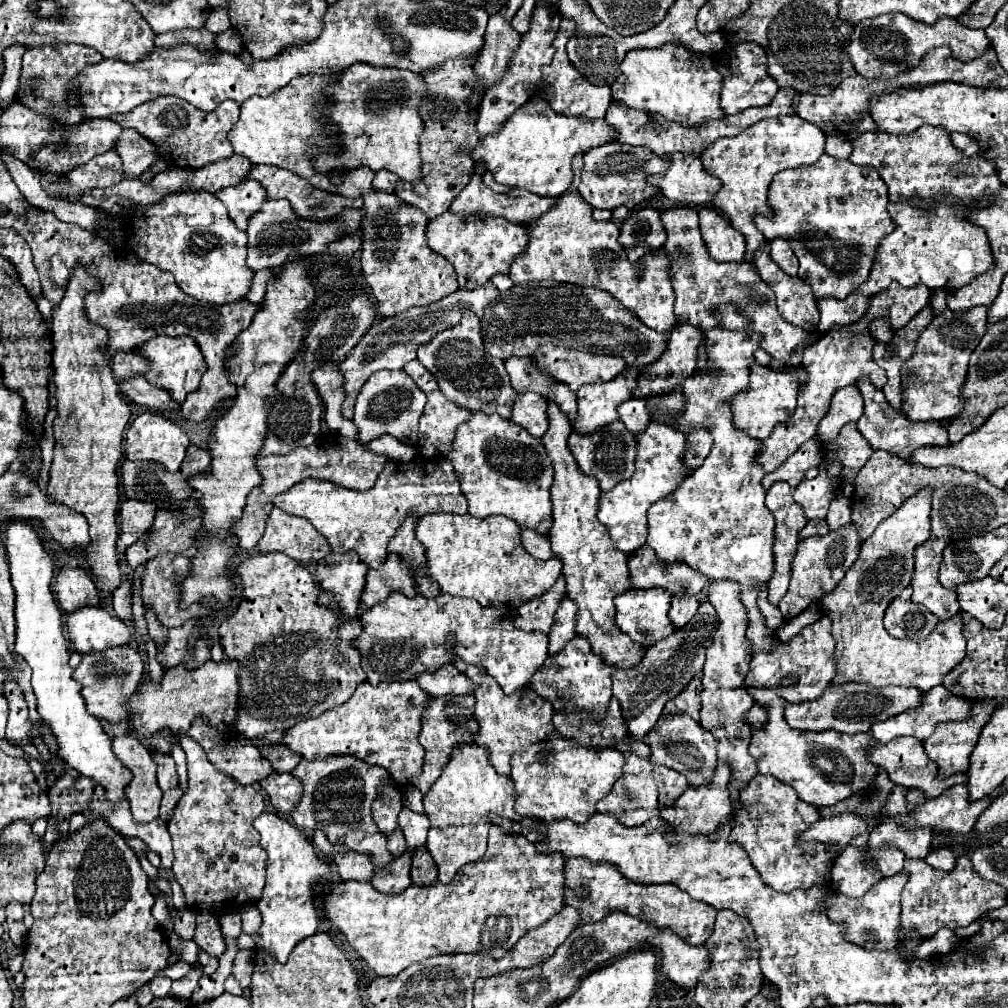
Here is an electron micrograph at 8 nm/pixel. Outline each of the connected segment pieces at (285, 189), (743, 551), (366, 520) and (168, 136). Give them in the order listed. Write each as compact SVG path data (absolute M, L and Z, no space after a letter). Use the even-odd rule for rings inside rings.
M255 166L251 172L249 172L249 178L257 180L259 184L263 184L267 188L267 196L269 198L287 198L293 206L293 210L305 218L305 220L327 220L327 218L333 218L335 214L339 214L343 208L351 206L351 208L361 208L363 206L363 200L361 198L345 198L345 196L339 196L339 194L329 194L325 190L319 190L319 188L313 188L307 180L299 178L297 174L289 172L289 170L281 170L281 168L269 168L269 166Z
M709 328L703 332L701 344L697 348L697 370L693 376L683 382L685 408L681 408L679 416L669 416L669 412L661 412L661 416L653 416L653 422L659 424L675 424L675 428L683 434L695 432L697 428L705 428L713 438L713 448L707 460L677 488L677 492L669 494L663 500L657 500L649 508L649 532L647 546L653 548L657 560L661 564L671 564L683 560L697 572L705 574L709 582L717 580L733 580L739 584L741 604L747 610L747 640L751 642L753 652L771 652L777 648L777 634L771 630L757 606L757 598L761 592L761 584L767 584L773 576L773 540L775 540L775 520L773 514L765 508L765 488L761 484L765 470L757 464L757 452L761 452L763 440L747 436L747 432L737 430L733 426L731 414L731 398L749 388L749 368L755 362L753 352L759 348L761 336L748 331L729 331L723 328Z
M447 458L413 460L407 464L389 460L377 484L367 492L353 492L327 480L309 478L281 492L273 504L287 514L307 518L329 540L333 552L355 550L369 568L379 568L387 560L387 544L409 516L419 518L433 512L467 514L467 500Z
M161 96L111 120L123 128L137 130L141 136L155 142L161 148L161 158L167 164L179 168L201 168L233 156L233 144L229 144L227 132L233 128L233 124L237 124L237 116L239 104L233 100L225 100L225 104L219 104L213 112L201 112L181 98Z

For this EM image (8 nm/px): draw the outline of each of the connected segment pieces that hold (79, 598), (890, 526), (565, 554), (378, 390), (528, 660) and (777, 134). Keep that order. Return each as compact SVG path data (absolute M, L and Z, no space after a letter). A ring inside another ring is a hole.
M63 566L55 578L55 596L65 612L83 606L99 606L101 598L89 576L77 566Z
M921 488L915 496L905 500L901 508L889 516L877 530L863 542L857 562L845 574L845 578L825 594L821 610L831 618L831 634L837 642L837 676L833 684L865 682L873 686L917 686L923 692L943 682L943 674L953 670L965 656L965 638L961 634L963 620L953 616L947 622L939 622L937 628L921 642L897 640L883 628L883 614L889 602L911 584L915 548L931 538L931 496L933 488Z
M549 400L549 430L541 440L555 468L555 480L551 486L551 502L553 502L553 528L549 530L551 550L563 562L567 596L579 606L577 634L589 636L593 652L599 654L607 664L613 664L617 668L633 668L635 664L641 662L645 648L629 640L629 636L625 636L613 624L615 618L613 598L617 594L623 594L631 586L627 568L629 556L613 548L613 542L609 540L609 530L597 520L597 500L601 488L597 480L593 480L593 476L585 476L581 468L577 468L577 462L573 460L573 454L569 452L567 446L567 438L571 432L573 426L569 424L569 420L563 416L557 404Z
M385 370L375 372L363 384L357 396L357 404L355 404L353 422L359 426L359 442L365 444L383 434L391 434L399 442L415 446L417 444L417 424L419 424L419 416L423 412L425 400L427 400L427 394L411 382L407 382L407 386L395 388L395 372L385 372Z
M391 594L383 604L375 604L361 614L365 624L363 634L355 640L361 652L361 668L367 674L367 682L377 686L379 682L401 682L417 678L421 672L435 672L457 656L465 664L483 666L489 676L497 680L505 694L521 690L529 684L533 674L549 658L547 634L521 632L513 628L513 616L501 610L489 610L471 598L437 596L407 598ZM455 636L455 646L449 648L447 640Z
M797 114L759 120L745 132L733 138L719 138L707 150L701 152L705 170L723 182L721 192L717 192L717 196L713 198L713 206L719 206L719 210L729 218L731 226L745 236L747 242L745 262L753 262L755 252L767 244L765 236L761 234L761 230L753 220L757 214L767 218L773 216L773 208L769 206L767 200L773 176L785 168L813 164L823 152L825 152L825 134L815 124L801 120Z

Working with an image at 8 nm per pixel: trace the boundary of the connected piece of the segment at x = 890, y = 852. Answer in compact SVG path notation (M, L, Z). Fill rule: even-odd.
M891 846L891 848L883 848L883 850L867 848L867 856L877 862L879 872L881 872L883 876L893 876L893 874L897 874L897 872L903 870L905 854L901 854L901 850L893 848L893 846Z

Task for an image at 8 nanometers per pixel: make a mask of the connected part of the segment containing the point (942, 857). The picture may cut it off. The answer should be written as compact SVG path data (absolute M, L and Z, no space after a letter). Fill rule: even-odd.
M933 848L931 852L929 852L929 856L925 858L925 862L927 864L931 864L933 868L939 868L939 870L947 870L947 872L951 872L953 868L955 868L955 856L953 856L953 852L949 850L949 848Z

